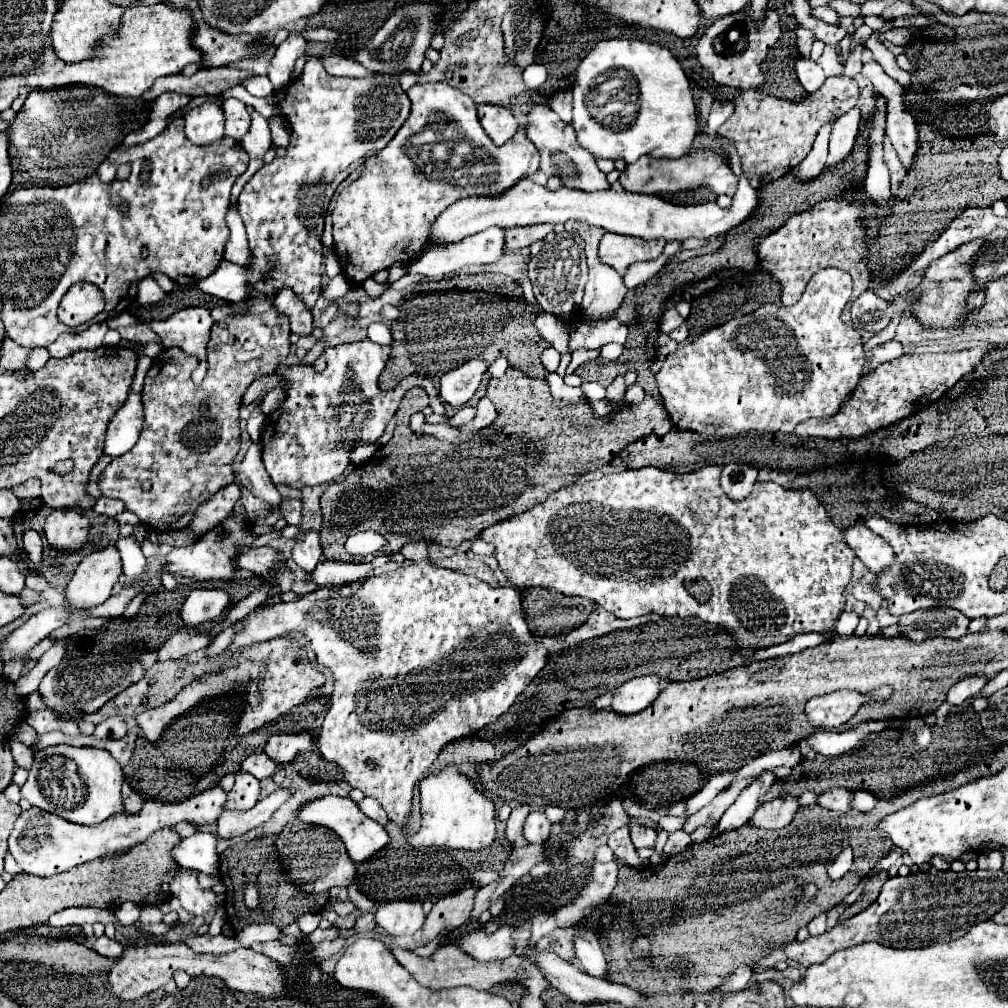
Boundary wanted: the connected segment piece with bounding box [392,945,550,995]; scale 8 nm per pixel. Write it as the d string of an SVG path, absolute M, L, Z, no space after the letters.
M446 945L436 949L430 957L418 957L410 951L404 951L400 947L392 947L394 957L400 961L400 965L422 985L432 991L442 991L442 989L452 989L458 985L466 985L472 989L484 989L490 991L498 983L520 983L530 991L530 995L540 995L542 991L550 989L548 979L544 977L542 969L530 959L528 955L522 957L512 957L504 961L494 961L494 963L480 963L474 957L470 957L466 951L462 951L458 945Z

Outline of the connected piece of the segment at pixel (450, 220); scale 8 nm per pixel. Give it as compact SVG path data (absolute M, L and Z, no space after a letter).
M715 100L710 110L706 133L716 140L725 153L728 154L732 171L739 177L738 191L734 195L730 209L720 209L716 203L700 203L700 205L674 205L668 203L656 195L644 195L644 193L628 193L628 191L574 191L568 187L560 187L558 191L548 191L542 185L536 185L532 179L520 179L516 185L506 189L500 195L494 197L464 197L446 207L436 221L430 227L430 245L438 243L454 243L462 241L464 237L470 237L474 233L480 233L492 225L498 227L524 227L524 225L538 225L538 223L566 223L568 219L586 221L594 227L602 227L612 233L642 237L642 239L666 239L666 241L682 241L688 237L696 239L708 239L714 235L722 235L730 231L732 227L746 221L752 211L758 205L758 191L748 183L747 177L742 172L741 159L733 142L717 134L718 127L728 119L734 111L731 101Z

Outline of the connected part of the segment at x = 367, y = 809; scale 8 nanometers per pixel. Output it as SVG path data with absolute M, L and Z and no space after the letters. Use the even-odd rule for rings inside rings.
M366 797L366 799L362 799L360 801L360 809L370 817L370 819L374 819L374 821L378 821L380 825L386 825L388 823L388 817L386 817L386 811L380 807L380 803L376 801L376 799L370 799L370 797Z

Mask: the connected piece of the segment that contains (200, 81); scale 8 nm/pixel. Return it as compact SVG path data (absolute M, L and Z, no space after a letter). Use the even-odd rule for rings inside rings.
M208 67L208 69L200 69L192 77L184 77L184 75L162 77L158 79L158 83L154 83L154 87L146 95L142 95L142 99L154 101L164 91L184 93L190 97L220 95L234 85L242 85L248 77L252 77L252 73L248 71L240 71L232 67Z

